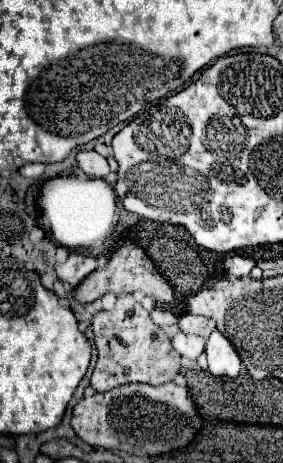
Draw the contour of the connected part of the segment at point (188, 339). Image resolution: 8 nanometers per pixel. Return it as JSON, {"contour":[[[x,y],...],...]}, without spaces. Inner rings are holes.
{"contour":[[[179,331],[174,338],[172,338],[172,346],[178,354],[190,358],[190,360],[196,360],[202,352],[204,352],[204,344],[206,340],[200,338],[200,336],[190,336],[190,334],[184,334]]]}

